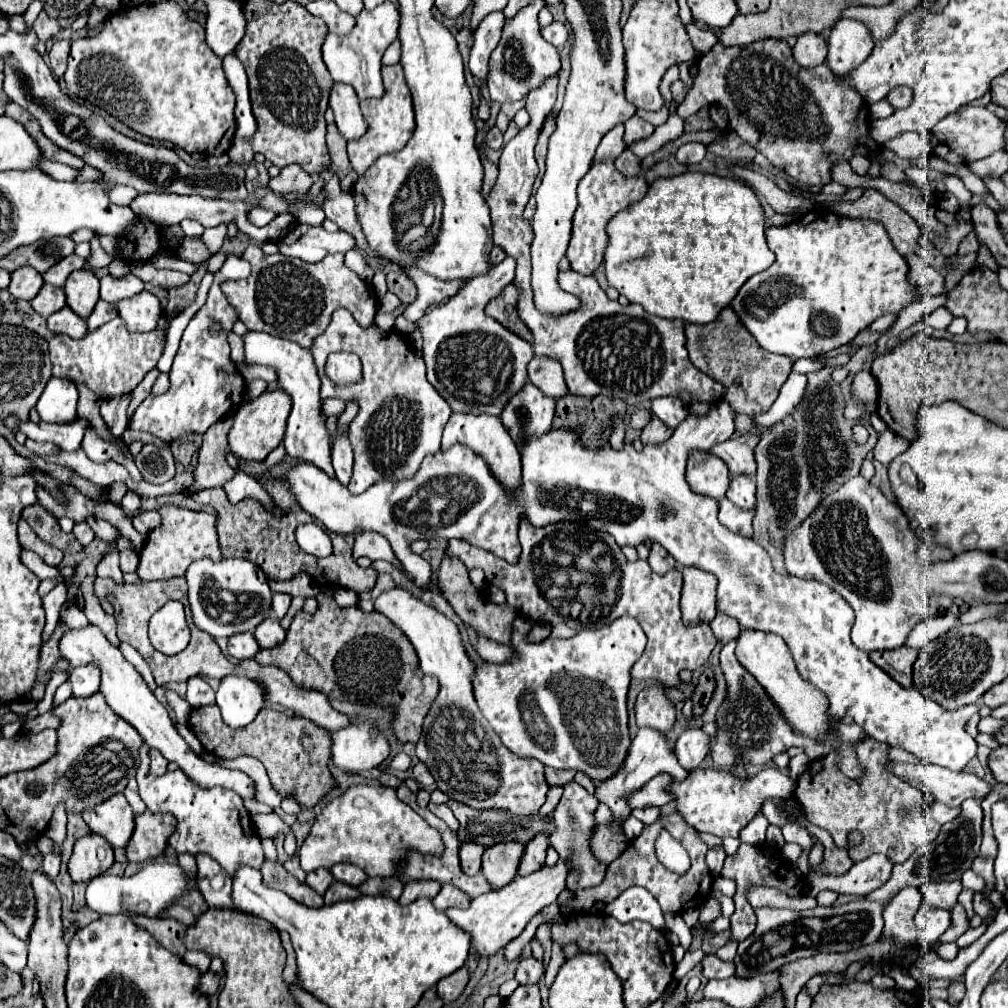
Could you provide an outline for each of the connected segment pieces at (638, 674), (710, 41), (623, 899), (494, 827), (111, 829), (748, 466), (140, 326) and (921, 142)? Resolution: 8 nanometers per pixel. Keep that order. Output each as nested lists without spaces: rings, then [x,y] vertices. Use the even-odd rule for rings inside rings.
[[[520,518],[518,538],[522,544],[518,564],[508,564],[496,554],[456,538],[448,540],[446,552],[448,556],[456,556],[458,560],[462,560],[468,570],[482,568],[486,574],[486,582],[502,588],[506,592],[508,604],[516,608],[520,616],[534,624],[566,624],[580,632],[586,628],[600,628],[602,624],[608,624],[610,620],[616,620],[620,616],[636,618],[644,634],[648,636],[648,644],[640,658],[640,664],[632,666],[630,670],[634,680],[662,680],[666,686],[674,688],[678,684],[680,670],[700,668],[708,660],[712,648],[716,646],[716,638],[708,624],[686,626],[682,622],[680,570],[670,570],[668,574],[658,576],[650,572],[646,560],[628,562],[610,534],[592,530],[576,522],[556,522],[536,528],[526,518]],[[556,568],[566,570],[568,586],[556,586],[550,580],[550,572]],[[574,600],[582,600],[578,618],[574,618]]]
[[[688,24],[688,26],[686,26],[686,32],[688,32],[688,36],[690,36],[690,40],[692,40],[698,56],[700,56],[700,54],[708,52],[708,50],[718,42],[718,32],[722,32],[722,30],[718,30],[718,28],[700,30],[700,28],[696,28],[694,24]]]
[[[632,886],[624,890],[616,900],[612,900],[605,906],[604,912],[614,916],[618,922],[642,920],[652,924],[656,930],[664,930],[662,908],[646,892],[646,888],[640,888],[640,886]]]
[[[448,800],[448,808],[454,812],[454,816],[460,822],[460,830],[458,830],[458,838],[460,842],[474,842],[480,846],[492,846],[498,842],[510,842],[510,840],[518,840],[522,844],[528,844],[528,840],[532,840],[532,836],[540,834],[540,832],[548,832],[548,838],[554,832],[554,824],[552,824],[552,816],[548,816],[548,820],[544,820],[544,816],[532,814],[532,816],[516,816],[510,810],[500,810],[500,808],[492,808],[492,810],[474,810],[466,804]]]
[[[116,794],[94,810],[82,812],[82,818],[90,830],[104,836],[112,848],[128,846],[128,838],[132,838],[134,830],[134,814],[124,794]]]
[[[742,434],[742,436],[734,436],[734,438],[718,444],[710,452],[728,464],[728,470],[732,476],[736,476],[736,474],[754,476],[756,474],[754,450],[756,450],[758,440],[760,440],[758,434]]]
[[[142,290],[132,298],[120,300],[116,306],[118,316],[126,322],[128,332],[152,332],[162,318],[160,300],[148,290]]]
[[[904,132],[896,138],[892,138],[890,142],[886,142],[886,146],[890,150],[894,150],[904,162],[912,162],[918,156],[924,156],[924,154],[932,152],[928,140],[920,134],[916,134],[916,132]]]

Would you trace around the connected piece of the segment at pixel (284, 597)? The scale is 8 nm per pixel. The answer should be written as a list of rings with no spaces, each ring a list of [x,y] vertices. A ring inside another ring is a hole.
[[[282,592],[274,594],[274,598],[272,598],[272,610],[276,612],[278,618],[282,618],[286,614],[286,610],[290,607],[290,602],[292,602],[290,594],[282,594]]]

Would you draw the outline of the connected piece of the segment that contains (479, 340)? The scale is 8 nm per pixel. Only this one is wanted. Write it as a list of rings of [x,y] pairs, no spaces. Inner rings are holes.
[[[508,256],[504,262],[492,266],[488,274],[468,280],[456,296],[428,310],[417,322],[409,322],[403,315],[396,318],[395,328],[400,333],[410,336],[414,330],[421,332],[428,382],[454,412],[500,416],[504,404],[508,404],[508,400],[528,382],[526,366],[534,358],[532,344],[514,332],[508,332],[508,328],[500,326],[484,312],[488,300],[496,298],[506,286],[512,284],[514,274],[516,260]]]

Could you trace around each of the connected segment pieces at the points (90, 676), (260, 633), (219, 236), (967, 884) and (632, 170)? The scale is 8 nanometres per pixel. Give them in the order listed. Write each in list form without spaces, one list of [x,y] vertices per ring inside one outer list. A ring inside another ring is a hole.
[[[86,664],[86,666],[74,668],[70,674],[70,682],[72,682],[72,694],[74,696],[94,694],[100,686],[100,666]]]
[[[268,618],[268,620],[264,620],[260,626],[256,626],[254,636],[256,636],[260,648],[274,648],[274,646],[278,646],[280,642],[284,642],[286,630],[284,630],[278,622],[274,622],[274,620]]]
[[[220,224],[220,228],[206,228],[206,230],[204,230],[202,242],[210,248],[212,254],[220,250],[222,240],[226,238],[226,232],[228,232],[228,226],[226,226],[226,224]]]
[[[968,870],[964,876],[962,876],[962,886],[964,888],[970,888],[970,890],[984,890],[984,880],[978,876],[978,874],[974,874],[972,870]]]
[[[624,150],[618,158],[616,158],[616,170],[620,170],[624,176],[632,178],[632,176],[640,176],[642,168],[640,168],[640,160],[632,154],[632,150]]]

